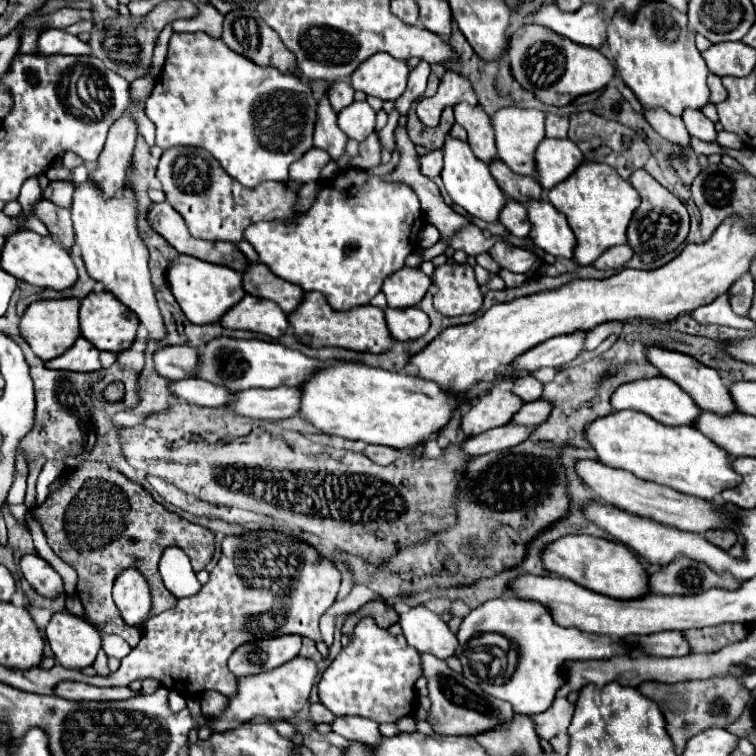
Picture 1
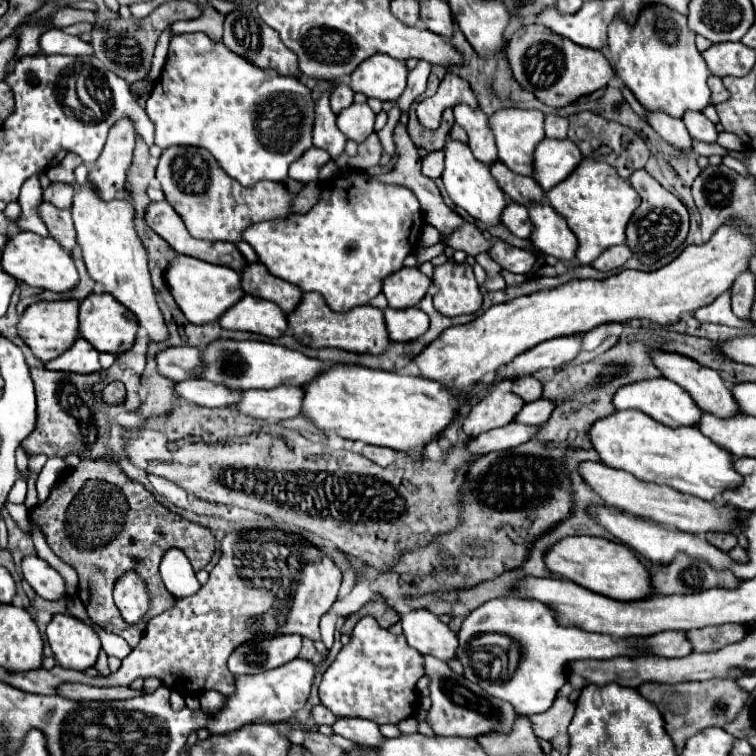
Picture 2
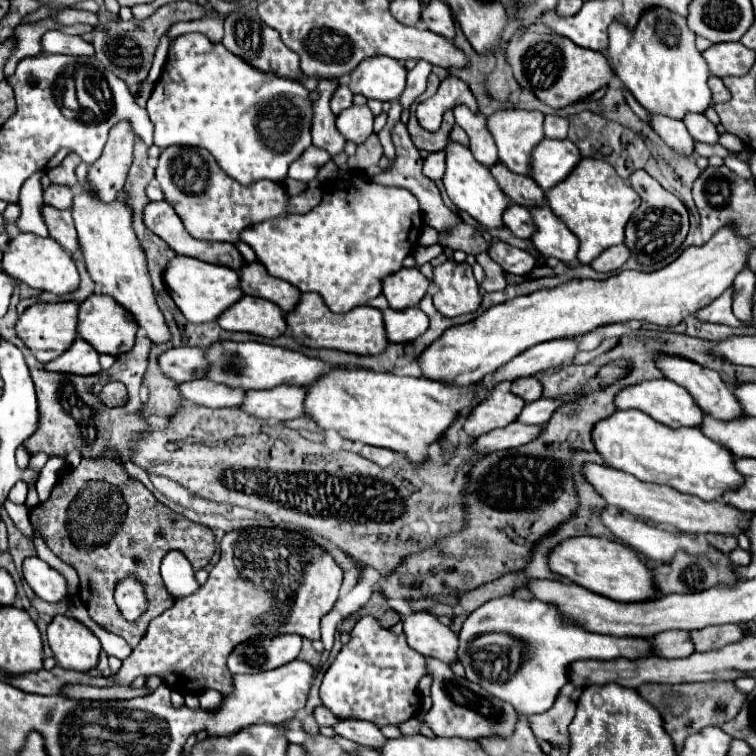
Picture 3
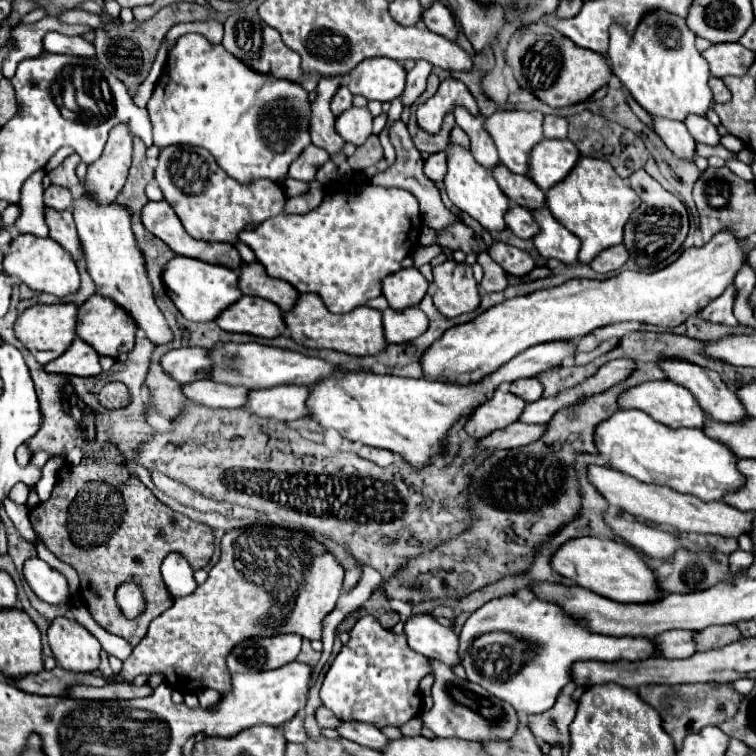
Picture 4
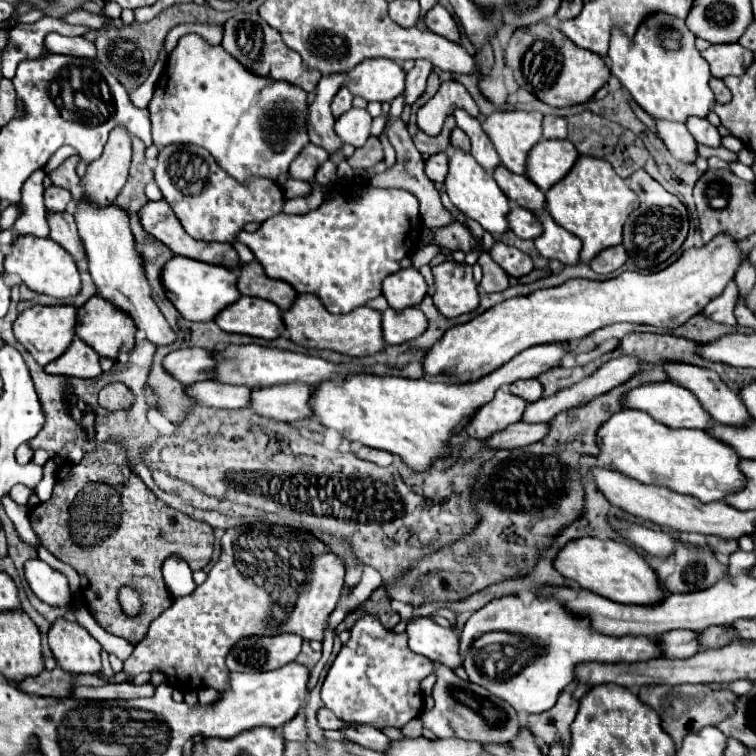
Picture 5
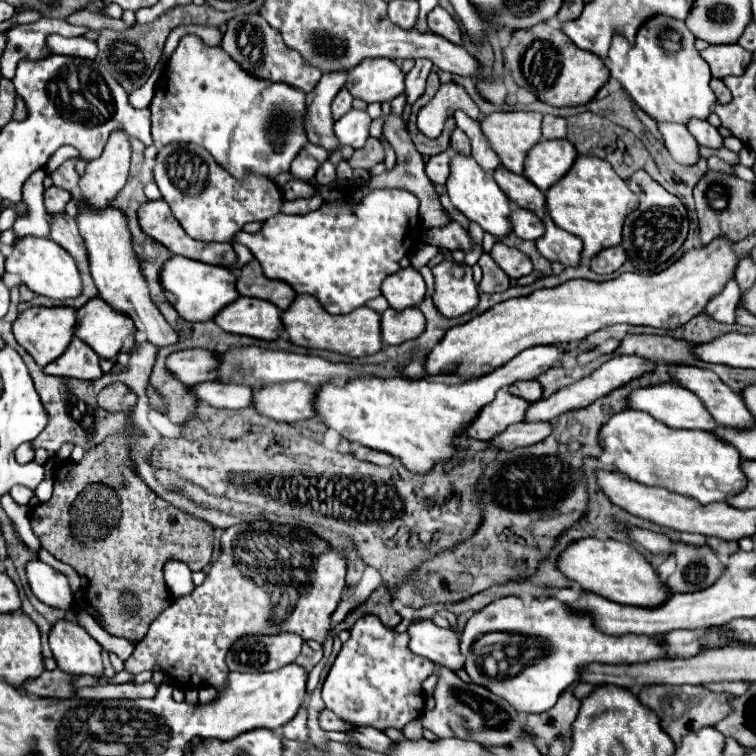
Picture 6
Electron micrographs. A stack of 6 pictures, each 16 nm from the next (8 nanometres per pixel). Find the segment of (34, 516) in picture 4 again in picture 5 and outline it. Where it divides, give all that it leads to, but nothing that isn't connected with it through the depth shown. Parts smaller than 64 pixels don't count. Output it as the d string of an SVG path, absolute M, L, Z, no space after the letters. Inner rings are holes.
M106 440L100 444L100 448L96 448L96 452L84 454L80 464L62 462L58 474L60 476L56 476L52 498L34 506L30 512L32 530L48 552L70 564L80 574L82 594L88 606L94 610L98 624L110 634L122 636L136 644L146 636L148 624L172 606L162 570L158 568L158 558L178 556L184 558L192 570L202 570L212 558L212 526L194 520L158 500L154 492L130 470L130 462L120 440ZM96 482L118 490L88 488ZM80 492L84 492L86 508L84 520L80 524L78 544L72 538L70 508ZM122 586L132 586L140 592L142 610L134 618L130 618L120 608L118 592Z

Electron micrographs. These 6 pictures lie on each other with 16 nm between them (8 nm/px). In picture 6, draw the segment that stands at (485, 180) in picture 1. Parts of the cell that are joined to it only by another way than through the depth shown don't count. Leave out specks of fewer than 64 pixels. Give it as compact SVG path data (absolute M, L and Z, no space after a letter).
M454 154L452 156L452 172L450 178L446 182L448 188L448 196L452 200L452 204L472 222L480 224L484 232L492 234L496 240L506 238L512 232L512 210L510 210L510 200L506 198L506 194L498 188L498 184L492 178L492 172L484 172L474 160L472 156L462 156L462 154Z

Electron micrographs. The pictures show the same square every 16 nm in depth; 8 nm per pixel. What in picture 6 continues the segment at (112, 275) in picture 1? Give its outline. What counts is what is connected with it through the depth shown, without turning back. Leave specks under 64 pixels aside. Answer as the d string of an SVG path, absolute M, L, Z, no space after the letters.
M80 208L76 214L76 222L82 238L86 240L90 272L96 282L98 296L116 312L132 318L134 326L138 330L144 330L148 334L148 342L154 344L156 348L176 344L178 342L176 330L164 320L164 316L160 316L160 310L150 300L150 292L148 286L144 284L144 276L140 276L140 266L136 264L136 256L132 252L132 238L124 214L120 214L120 210L116 208L104 208L104 210Z

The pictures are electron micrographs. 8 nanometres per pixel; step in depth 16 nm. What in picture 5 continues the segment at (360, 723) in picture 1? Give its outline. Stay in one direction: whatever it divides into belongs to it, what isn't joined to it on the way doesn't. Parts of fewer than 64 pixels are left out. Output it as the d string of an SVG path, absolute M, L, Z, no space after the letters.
M348 724L348 728L342 730L342 734L346 738L350 738L352 742L376 750L376 752L386 752L390 738L386 734L382 734L382 730L374 728L374 726L366 726L366 724Z

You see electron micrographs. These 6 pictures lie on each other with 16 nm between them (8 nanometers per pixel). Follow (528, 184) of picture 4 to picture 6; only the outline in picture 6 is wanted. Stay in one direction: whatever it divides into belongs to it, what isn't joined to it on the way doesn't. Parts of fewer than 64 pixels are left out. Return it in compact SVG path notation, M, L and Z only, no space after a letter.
M498 168L494 172L494 180L504 190L504 194L510 200L514 200L516 206L520 206L524 210L530 210L530 212L536 212L536 214L542 214L542 210L546 208L544 194L524 176L512 174L506 168Z

